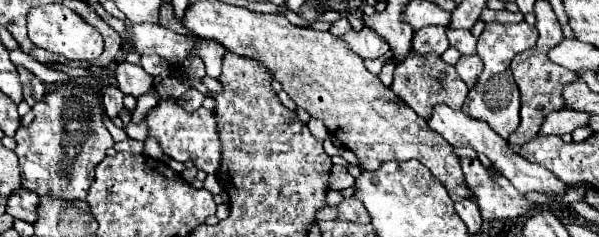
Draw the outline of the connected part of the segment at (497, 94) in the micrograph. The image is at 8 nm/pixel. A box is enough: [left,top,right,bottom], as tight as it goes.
[461,20,537,138]

